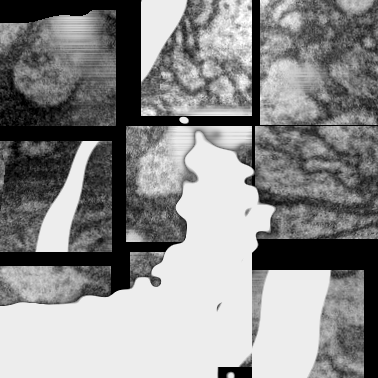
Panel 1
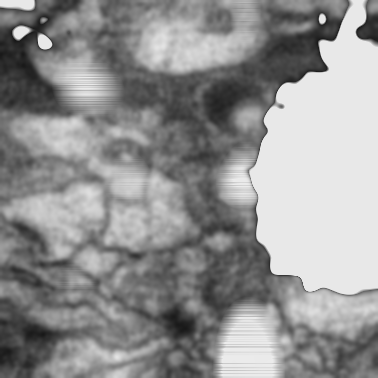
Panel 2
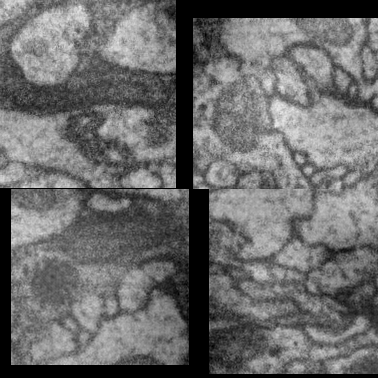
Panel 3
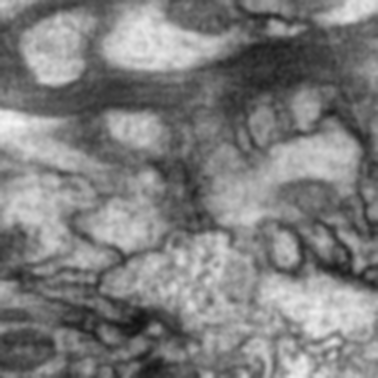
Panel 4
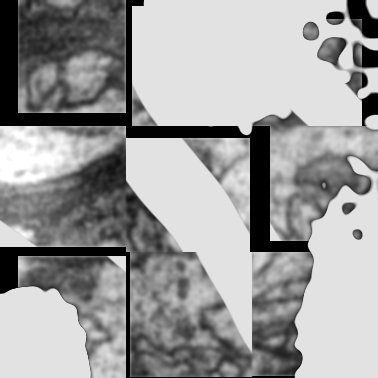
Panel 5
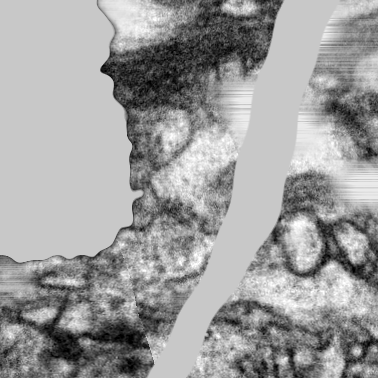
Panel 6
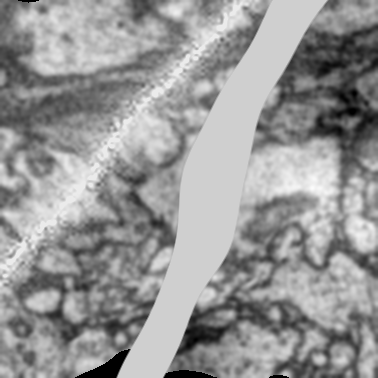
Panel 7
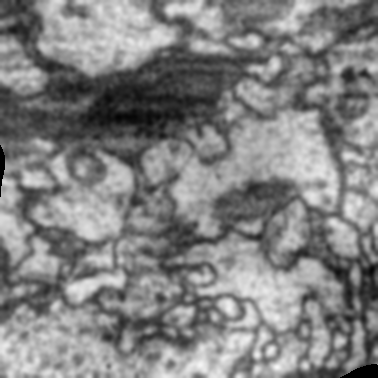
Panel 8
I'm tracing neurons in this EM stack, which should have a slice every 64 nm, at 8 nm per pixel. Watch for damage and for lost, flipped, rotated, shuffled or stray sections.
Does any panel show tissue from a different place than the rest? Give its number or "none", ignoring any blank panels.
none

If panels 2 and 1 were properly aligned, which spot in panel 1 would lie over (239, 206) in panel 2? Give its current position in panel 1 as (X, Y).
(353, 85)

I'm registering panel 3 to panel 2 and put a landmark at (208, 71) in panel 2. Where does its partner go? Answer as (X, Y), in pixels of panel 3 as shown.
(29, 246)

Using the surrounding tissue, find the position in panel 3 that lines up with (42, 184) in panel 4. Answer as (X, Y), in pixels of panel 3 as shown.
(29, 183)

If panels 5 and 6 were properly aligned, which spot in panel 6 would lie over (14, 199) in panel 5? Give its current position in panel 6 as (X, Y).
(109, 67)

